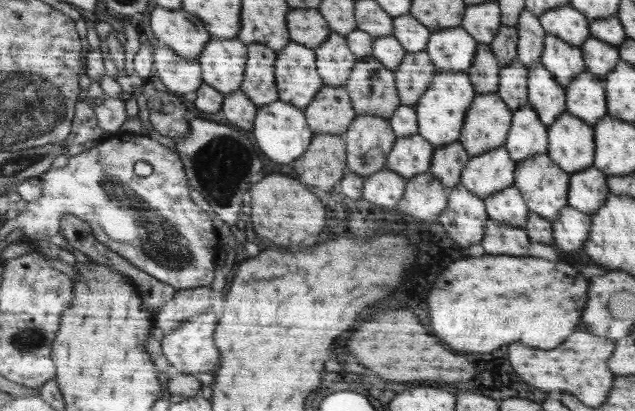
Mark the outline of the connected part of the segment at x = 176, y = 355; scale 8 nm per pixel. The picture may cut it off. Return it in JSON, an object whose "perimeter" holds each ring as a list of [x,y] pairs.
{"perimeter":[[[210,310],[184,319],[182,325],[162,338],[166,360],[182,374],[210,372],[218,366],[220,358],[212,340],[216,318]]]}

